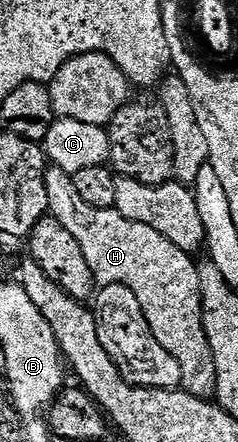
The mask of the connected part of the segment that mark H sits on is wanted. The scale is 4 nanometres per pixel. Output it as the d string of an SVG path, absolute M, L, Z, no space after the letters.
M54 166L48 167L46 172L46 194L47 194L47 208L48 213L54 217L55 220L61 222L61 226L68 230L69 234L73 235L73 238L77 239L77 242L81 245L81 250L84 251L85 260L89 264L90 270L94 274L96 285L103 287L105 285L127 285L133 294L137 297L137 302L141 305L142 313L147 316L147 321L151 327L151 333L153 338L157 338L157 342L161 342L161 346L165 346L165 350L169 350L169 354L173 354L173 358L177 358L177 362L181 366L183 371L182 387L194 396L202 396L204 398L214 397L215 387L217 386L217 362L213 362L213 350L209 346L209 338L205 334L205 326L203 325L203 295L201 294L201 278L199 277L199 270L196 261L185 251L184 248L178 248L174 246L173 242L165 238L149 226L147 223L137 223L132 220L123 218L122 215L115 209L103 209L99 207L90 206L89 202L85 202L81 194L78 193L74 177L61 168Z

